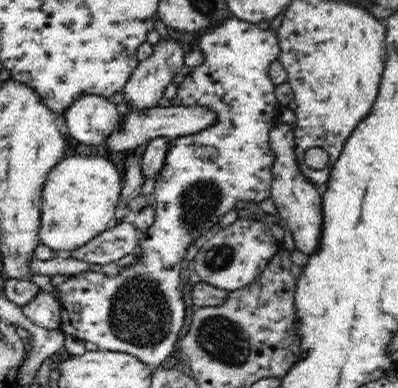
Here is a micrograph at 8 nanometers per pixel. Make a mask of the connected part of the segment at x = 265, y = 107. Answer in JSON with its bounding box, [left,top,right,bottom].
[48,17,282,367]

